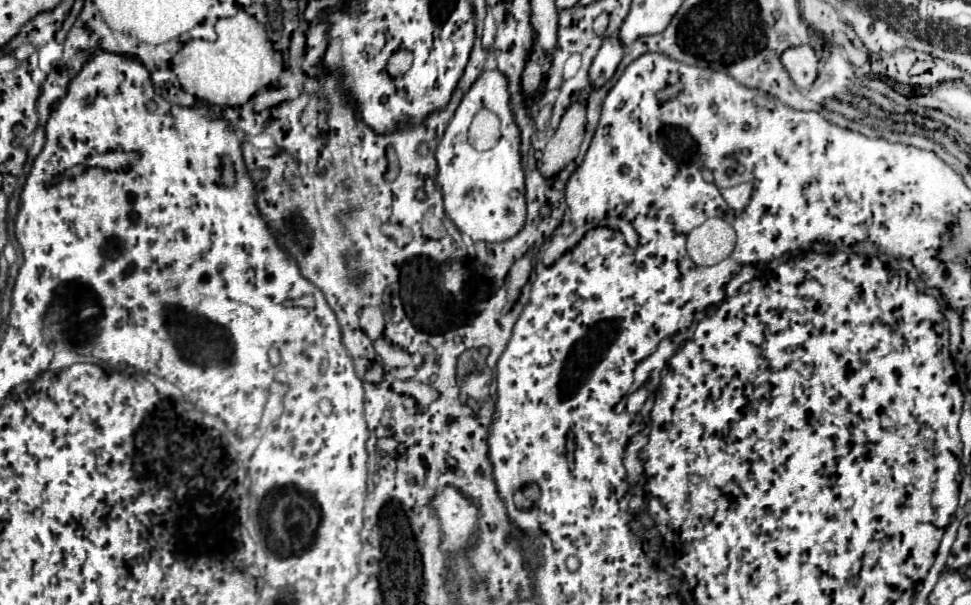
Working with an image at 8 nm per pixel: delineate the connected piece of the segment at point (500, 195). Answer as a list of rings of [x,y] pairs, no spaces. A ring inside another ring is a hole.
[[[498,70],[484,72],[462,98],[446,134],[436,150],[436,186],[444,198],[444,210],[456,228],[472,240],[504,242],[516,236],[526,222],[524,172],[520,164],[520,130],[510,110],[508,80]],[[488,108],[502,120],[502,136],[488,152],[476,152],[468,144],[468,126],[478,110]]]

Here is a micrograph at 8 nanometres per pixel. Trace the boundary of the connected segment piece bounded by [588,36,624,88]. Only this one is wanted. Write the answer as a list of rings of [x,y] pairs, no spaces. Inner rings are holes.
[[[616,36],[604,38],[602,48],[598,50],[598,54],[590,66],[590,74],[588,74],[594,88],[604,86],[614,76],[620,60],[622,60],[622,54],[624,54],[624,46],[620,44],[620,40]]]

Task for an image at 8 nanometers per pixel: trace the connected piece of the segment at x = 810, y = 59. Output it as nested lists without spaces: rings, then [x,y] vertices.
[[[800,44],[800,46],[792,46],[784,50],[780,56],[780,62],[798,88],[812,86],[812,82],[818,76],[818,70],[816,70],[818,56],[808,44]]]

